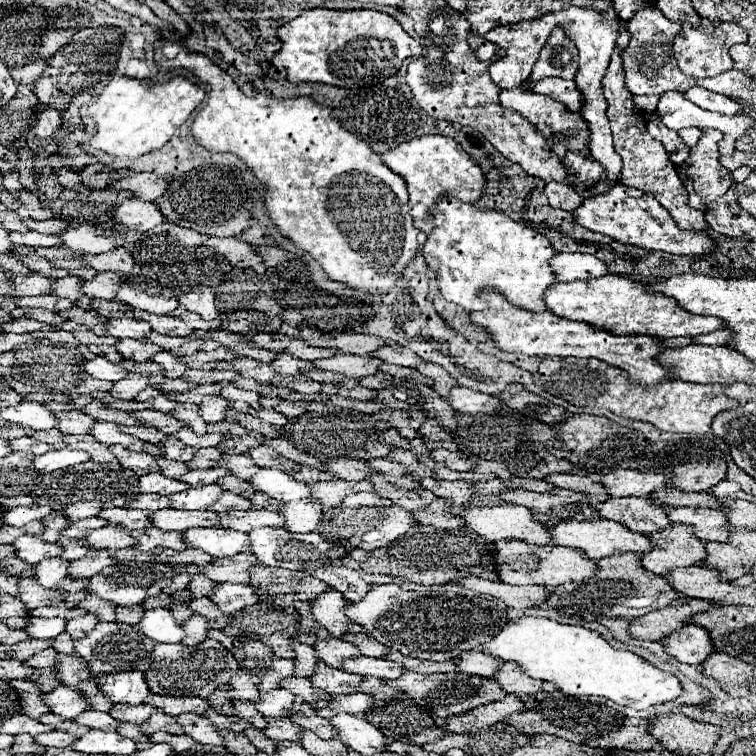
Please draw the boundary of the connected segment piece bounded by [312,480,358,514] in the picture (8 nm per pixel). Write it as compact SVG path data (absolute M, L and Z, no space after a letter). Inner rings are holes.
M332 480L332 482L316 482L312 484L312 498L320 500L324 504L324 512L328 514L328 508L340 508L344 506L344 500L348 496L354 496L358 492L354 491L356 482L346 480Z

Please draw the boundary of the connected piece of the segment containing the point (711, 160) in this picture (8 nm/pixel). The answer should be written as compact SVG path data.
M704 128L698 144L690 148L688 160L678 168L688 192L688 204L694 210L706 210L712 200L720 198L734 183L729 171L716 160L720 156L720 136L720 132Z

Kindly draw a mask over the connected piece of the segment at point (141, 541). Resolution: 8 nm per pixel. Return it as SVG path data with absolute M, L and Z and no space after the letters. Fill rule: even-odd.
M150 526L150 528L144 528L144 530L134 530L134 538L138 540L134 544L136 550L140 552L148 552L148 550L154 550L154 548L172 548L176 550L176 540L182 540L182 532L176 532L176 530L160 530L156 526Z

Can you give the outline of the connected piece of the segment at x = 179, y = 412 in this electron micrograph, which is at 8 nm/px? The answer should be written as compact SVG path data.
M178 403L178 406L170 414L176 416L178 420L186 422L196 434L206 434L206 422L202 420L202 416L198 413L199 410L196 411L197 408L198 406L195 404Z

